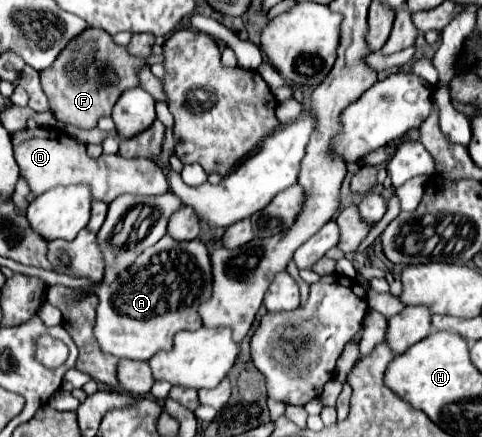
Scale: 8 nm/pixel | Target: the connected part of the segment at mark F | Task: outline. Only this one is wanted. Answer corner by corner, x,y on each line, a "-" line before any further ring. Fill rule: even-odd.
85,29
75,41
59,53
59,57
53,61
51,67
43,69
41,75
41,87
49,99
49,107
55,113
55,117
67,125
75,125
79,129
93,129
101,117
109,117
113,105
121,97
123,91
137,87
137,69
143,59
137,59
127,53
125,47
119,47
113,43
109,33
103,33
103,29
-
73,51
93,51
93,59
77,61
-
67,65
73,67
85,67
85,75
79,71
79,81
73,81
67,75

